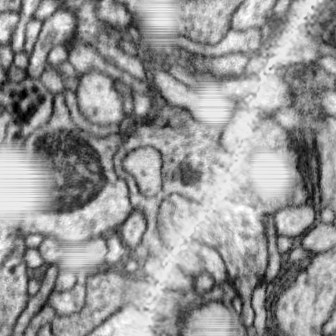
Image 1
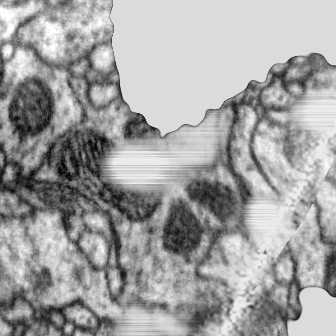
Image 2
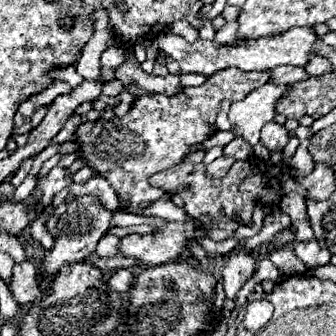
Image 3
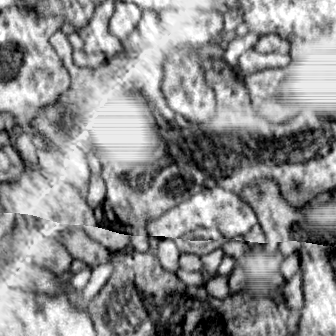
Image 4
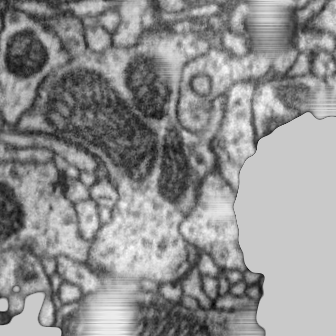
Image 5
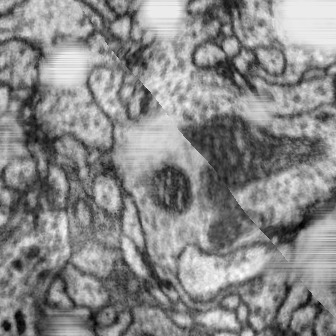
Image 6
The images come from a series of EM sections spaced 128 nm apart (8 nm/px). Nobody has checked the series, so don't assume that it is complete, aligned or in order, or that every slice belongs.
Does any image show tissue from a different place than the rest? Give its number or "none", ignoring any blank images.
3

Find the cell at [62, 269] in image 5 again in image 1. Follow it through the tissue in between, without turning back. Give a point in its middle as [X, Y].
[52, 252]

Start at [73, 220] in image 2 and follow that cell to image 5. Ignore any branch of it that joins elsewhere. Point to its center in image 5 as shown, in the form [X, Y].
[77, 192]

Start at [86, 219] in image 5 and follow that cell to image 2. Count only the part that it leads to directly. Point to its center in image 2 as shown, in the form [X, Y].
[95, 246]

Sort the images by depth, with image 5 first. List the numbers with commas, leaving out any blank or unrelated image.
5, 2, 4, 6, 1

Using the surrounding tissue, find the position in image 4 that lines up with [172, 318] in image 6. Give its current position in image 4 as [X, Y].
[160, 262]

